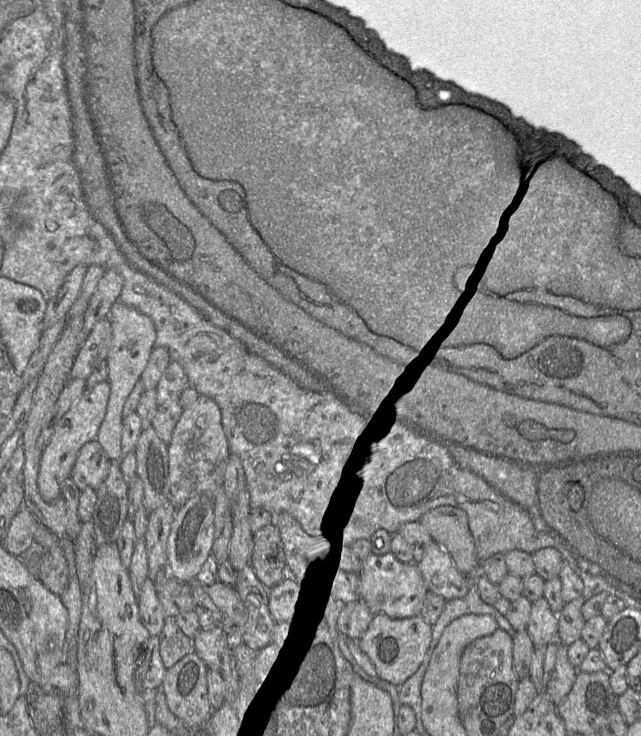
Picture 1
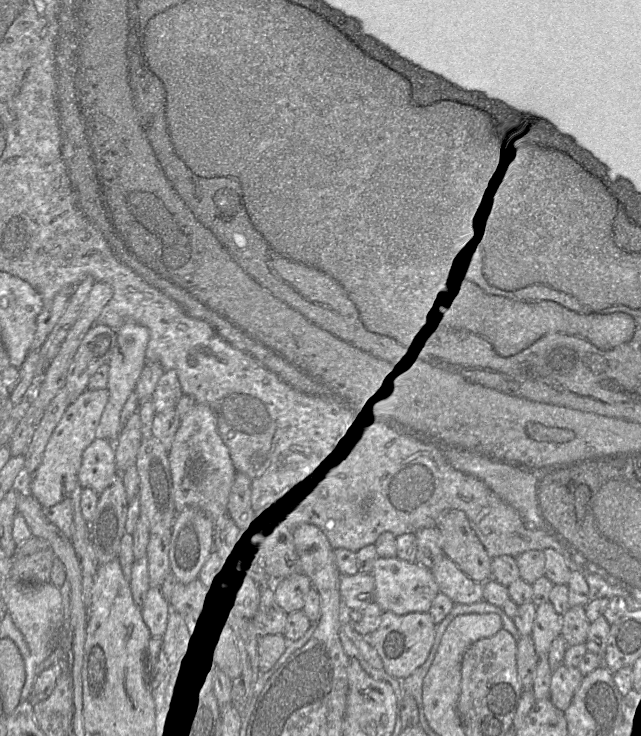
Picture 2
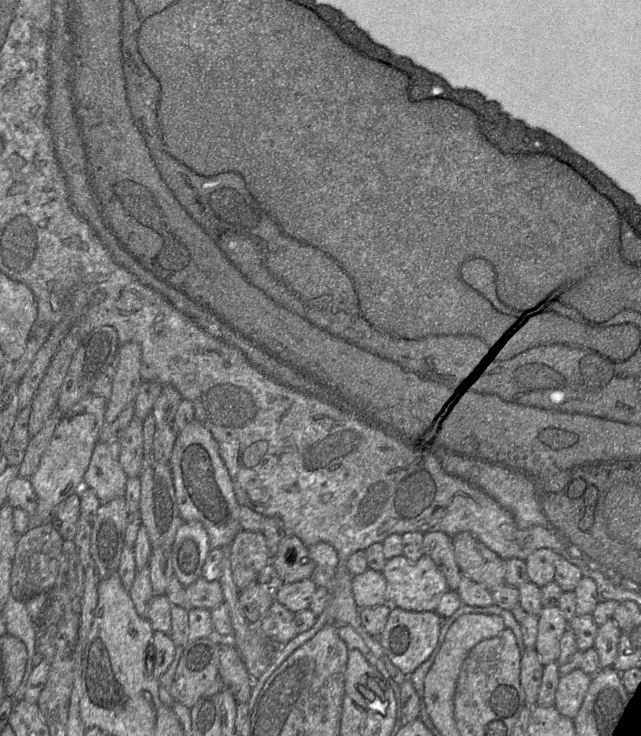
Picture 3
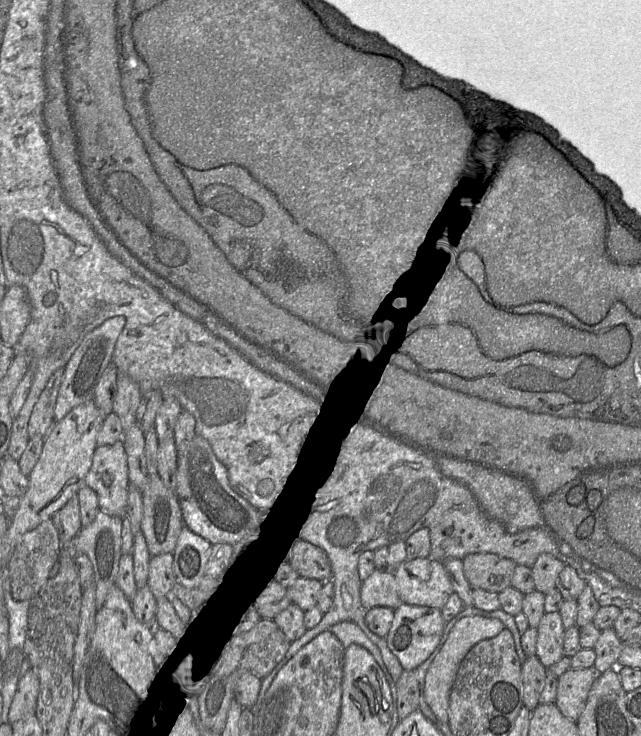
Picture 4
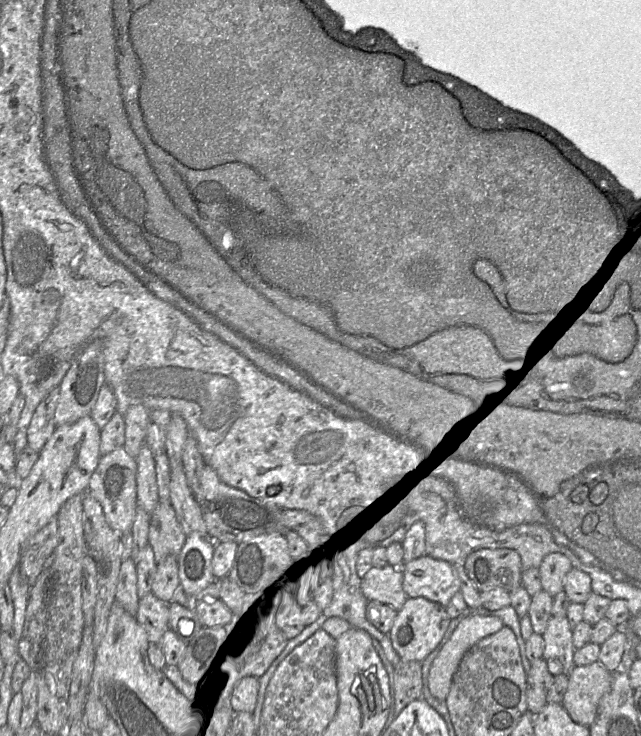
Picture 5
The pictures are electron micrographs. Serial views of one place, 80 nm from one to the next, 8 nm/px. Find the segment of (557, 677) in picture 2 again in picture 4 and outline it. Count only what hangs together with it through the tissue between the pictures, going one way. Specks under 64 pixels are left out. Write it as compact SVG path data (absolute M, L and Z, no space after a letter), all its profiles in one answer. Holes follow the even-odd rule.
M594 667L570 668L558 678L555 704L566 718L578 720L598 674Z

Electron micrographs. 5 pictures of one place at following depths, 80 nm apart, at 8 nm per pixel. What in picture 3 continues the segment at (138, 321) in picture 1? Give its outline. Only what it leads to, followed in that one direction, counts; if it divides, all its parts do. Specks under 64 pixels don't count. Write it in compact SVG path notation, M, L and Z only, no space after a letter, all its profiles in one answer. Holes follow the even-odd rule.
M127 342L118 347L114 359L115 375L112 392L107 401L105 423L112 423L130 404L133 404L143 382L140 374L141 347L136 342Z

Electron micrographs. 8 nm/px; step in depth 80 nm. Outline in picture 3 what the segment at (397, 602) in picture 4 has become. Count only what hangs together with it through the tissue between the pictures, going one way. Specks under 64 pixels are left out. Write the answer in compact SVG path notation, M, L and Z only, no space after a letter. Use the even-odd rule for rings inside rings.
M368 569L365 573L353 576L352 593L359 609L388 604L386 579L382 571Z

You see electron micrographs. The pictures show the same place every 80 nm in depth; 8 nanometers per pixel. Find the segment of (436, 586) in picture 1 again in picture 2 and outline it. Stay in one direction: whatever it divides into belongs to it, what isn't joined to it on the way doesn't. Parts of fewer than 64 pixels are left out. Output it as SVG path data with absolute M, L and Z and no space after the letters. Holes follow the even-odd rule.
M441 556L430 566L439 592L448 596L455 604L472 604L483 600L483 583L477 583L465 575L446 556Z

